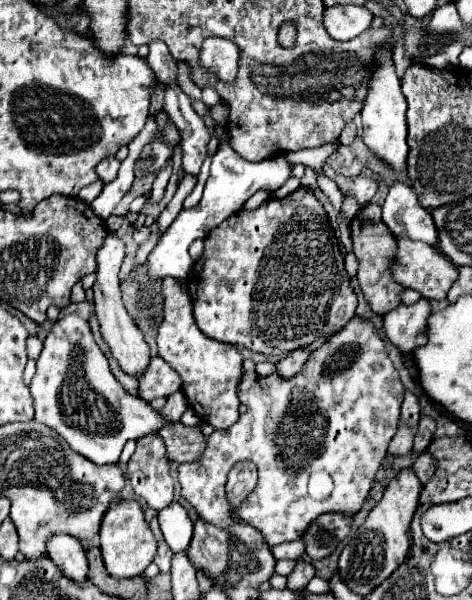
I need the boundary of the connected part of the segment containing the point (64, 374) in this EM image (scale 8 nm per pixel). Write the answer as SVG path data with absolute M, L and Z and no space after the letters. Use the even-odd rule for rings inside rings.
M66 315L60 321L54 323L54 327L48 331L48 337L44 339L44 349L36 361L36 375L30 383L30 393L34 399L34 411L36 421L48 425L54 429L60 437L66 439L66 443L78 451L80 455L88 457L94 463L118 463L122 447L128 439L138 439L142 435L148 435L152 431L160 431L162 427L170 425L170 421L162 415L162 411L154 409L148 401L132 397L124 391L124 387L118 383L118 379L110 373L108 359L96 345L92 331L84 319L78 315Z

